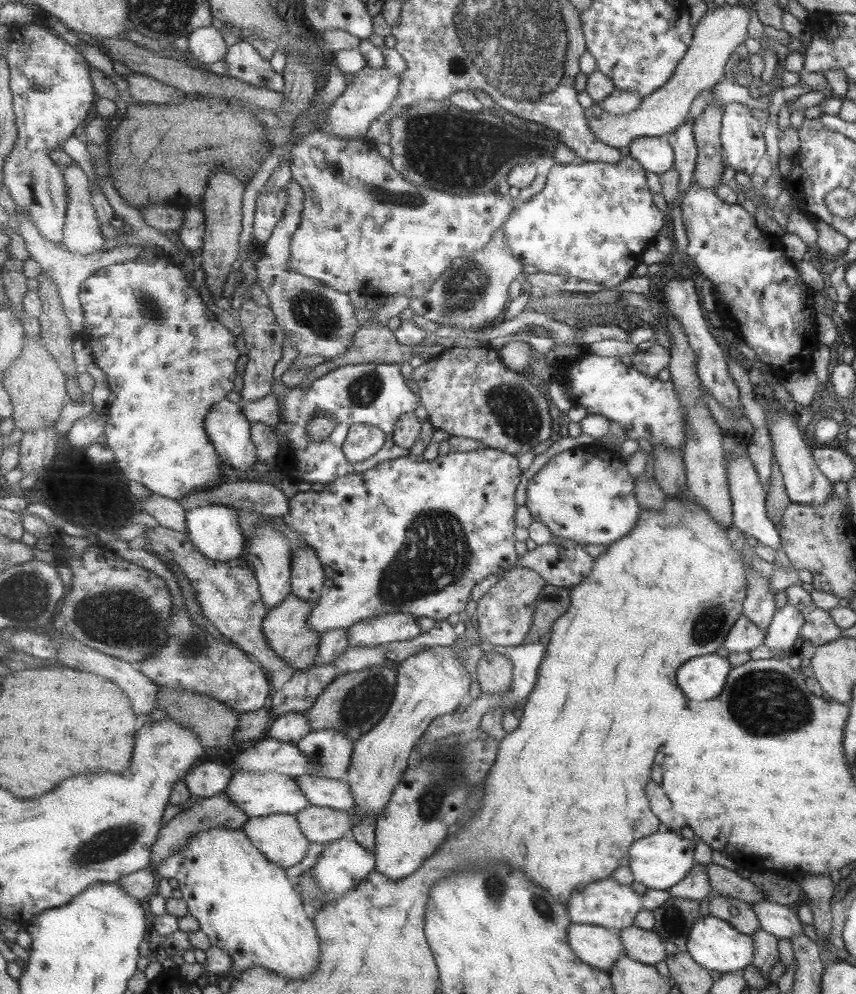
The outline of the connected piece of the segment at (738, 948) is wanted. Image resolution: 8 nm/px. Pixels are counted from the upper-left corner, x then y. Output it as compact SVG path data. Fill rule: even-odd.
M708 915L697 919L687 934L686 950L690 957L705 970L719 973L741 972L753 958L752 938L739 934L730 924Z

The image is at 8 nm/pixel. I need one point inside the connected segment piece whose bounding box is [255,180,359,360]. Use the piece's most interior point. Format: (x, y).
(321, 320)

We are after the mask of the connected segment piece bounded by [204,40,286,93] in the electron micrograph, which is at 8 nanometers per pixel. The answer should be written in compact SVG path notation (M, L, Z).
M240 40L231 45L224 60L225 62L217 64L205 63L204 69L211 73L238 78L258 87L284 92L284 73L275 72L271 62L263 58L253 44Z

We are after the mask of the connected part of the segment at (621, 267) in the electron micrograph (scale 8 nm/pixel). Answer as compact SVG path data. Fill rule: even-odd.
M623 155L623 160L619 164L607 164L605 162L584 162L583 164L555 164L552 166L550 173L548 174L548 181L545 188L533 196L529 201L521 203L513 210L509 220L503 226L503 230L506 232L508 245L514 252L514 257L523 264L531 264L535 266L539 271L549 273L550 275L565 275L569 277L579 278L587 282L597 283L603 285L605 289L614 290L617 289L625 280L631 278L633 269L639 262L639 254L637 252L643 252L651 240L657 236L657 232L661 230L663 226L663 214L653 206L651 202L651 194L647 190L647 184L645 184L645 170L641 167L637 160L632 155Z

